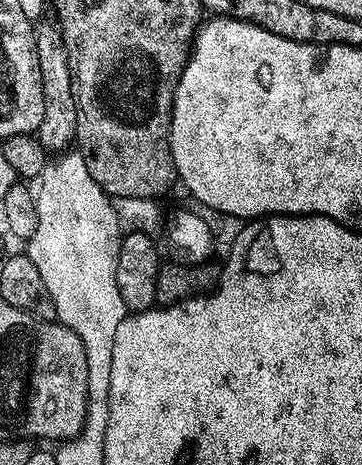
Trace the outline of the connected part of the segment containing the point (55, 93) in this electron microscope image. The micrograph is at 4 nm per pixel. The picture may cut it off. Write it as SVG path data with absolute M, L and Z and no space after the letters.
M45 19L36 26L37 58L39 75L43 83L43 123L37 128L35 136L47 151L65 151L74 144L77 132L77 104L73 90L73 76L67 59L65 44L61 42L61 31L53 19Z

